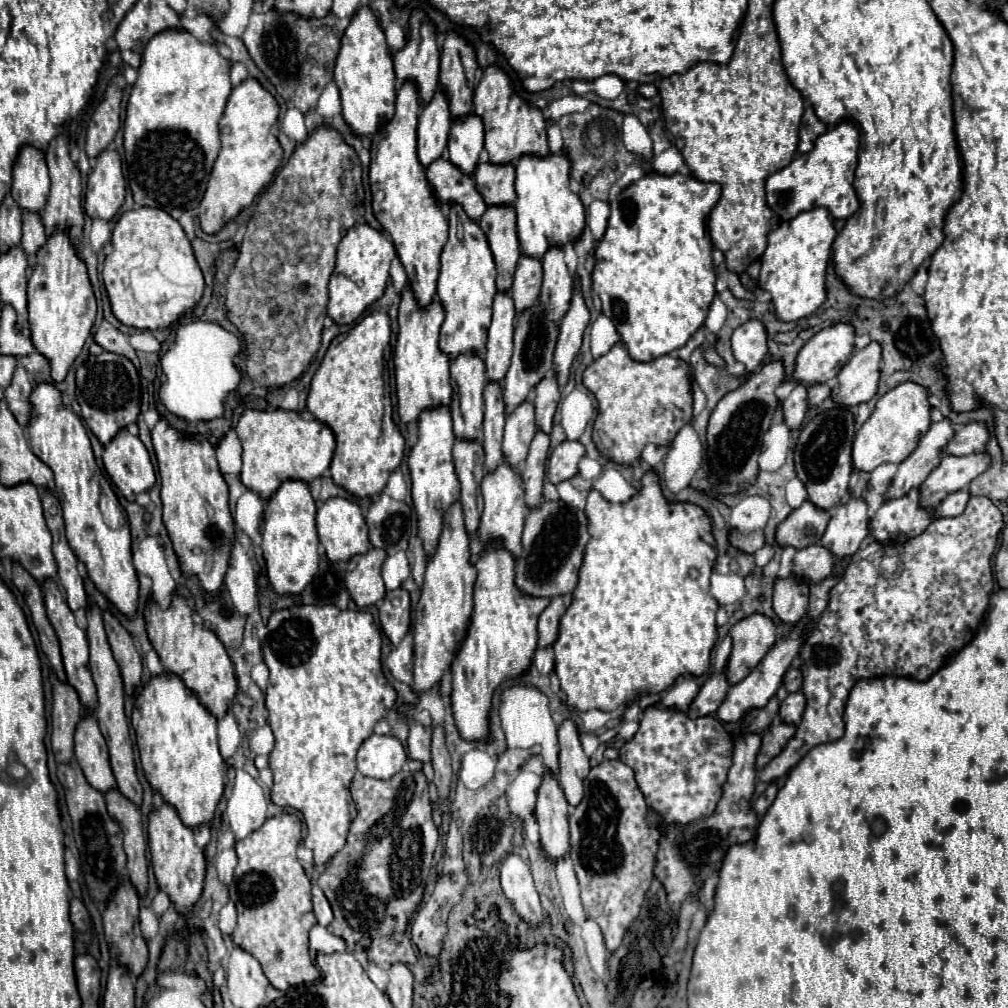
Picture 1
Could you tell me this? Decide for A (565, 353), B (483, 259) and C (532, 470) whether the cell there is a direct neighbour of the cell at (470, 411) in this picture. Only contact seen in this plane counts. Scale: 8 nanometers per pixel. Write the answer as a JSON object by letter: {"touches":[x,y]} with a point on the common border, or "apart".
{"A":"apart","B":{"touches":[466,351]},"C":"apart"}

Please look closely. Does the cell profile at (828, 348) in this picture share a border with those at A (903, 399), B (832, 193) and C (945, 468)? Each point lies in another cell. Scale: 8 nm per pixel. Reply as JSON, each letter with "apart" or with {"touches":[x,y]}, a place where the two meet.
{"A":"apart","B":"apart","C":"apart"}

